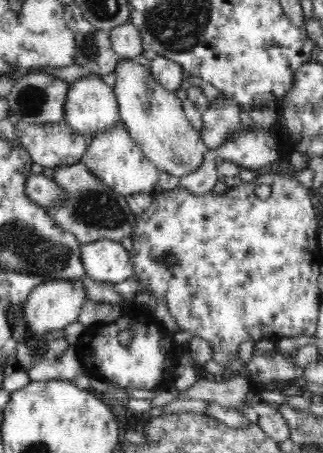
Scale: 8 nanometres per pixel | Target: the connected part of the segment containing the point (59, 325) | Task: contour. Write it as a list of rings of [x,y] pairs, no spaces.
[[[57,280],[35,288],[24,302],[27,329],[42,338],[42,335],[63,329],[77,321],[86,303],[83,281]]]

